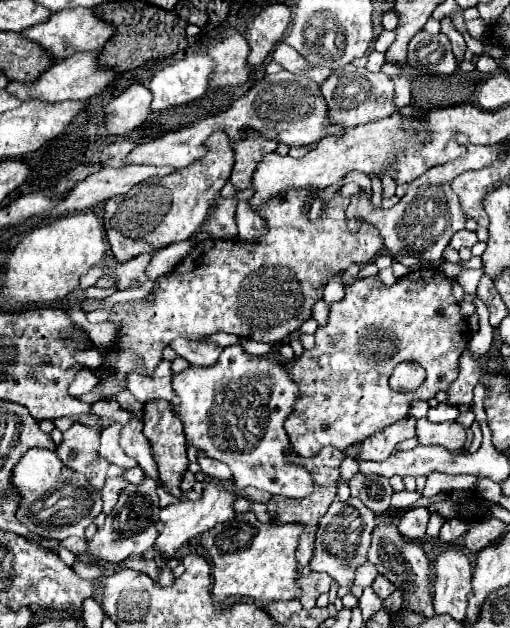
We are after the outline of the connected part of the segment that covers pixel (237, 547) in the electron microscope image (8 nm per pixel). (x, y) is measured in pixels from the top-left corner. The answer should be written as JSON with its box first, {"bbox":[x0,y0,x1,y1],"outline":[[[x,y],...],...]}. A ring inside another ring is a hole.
{"bbox":[202,512,302,604],"outline":[[[254,512],[238,514],[228,524],[216,524],[208,532],[202,534],[202,546],[208,550],[208,558],[212,562],[212,594],[216,604],[230,604],[236,598],[254,598],[256,602],[268,604],[274,600],[292,600],[302,596],[302,588],[298,586],[298,560],[296,550],[300,542],[300,524],[262,524]]]}

